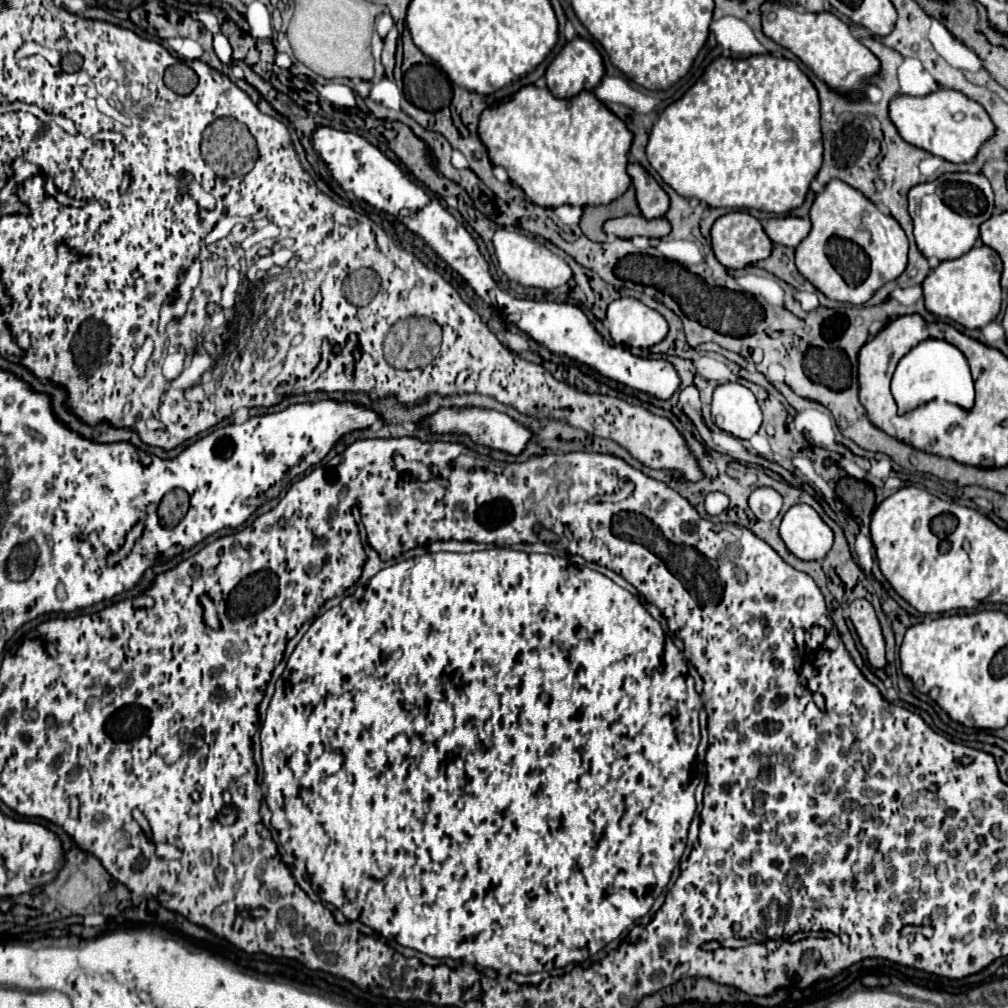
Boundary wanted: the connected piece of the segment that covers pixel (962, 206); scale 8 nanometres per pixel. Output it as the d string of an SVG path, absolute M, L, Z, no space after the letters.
M942 174L934 182L918 184L908 194L908 210L914 220L914 236L918 250L938 260L954 260L964 256L980 238L980 224L994 214L994 194L990 182L982 174Z

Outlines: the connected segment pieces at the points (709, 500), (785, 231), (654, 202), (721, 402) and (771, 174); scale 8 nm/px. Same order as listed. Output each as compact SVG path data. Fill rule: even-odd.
M710 492L706 498L704 498L704 508L708 514L720 514L724 512L728 506L728 498L722 494L722 492Z
M786 216L786 218L772 218L766 224L766 234L774 244L790 246L796 248L808 234L810 234L810 218L796 218L796 216Z
M630 164L628 174L636 188L636 200L642 210L642 216L648 220L662 218L670 208L670 198L662 190L662 186L640 164Z
M728 382L714 390L712 420L724 432L746 440L758 432L762 412L754 394L746 386Z
M770 54L764 56L750 56L750 58L716 58L704 72L702 82L694 84L678 102L670 104L654 124L650 132L650 140L646 146L646 156L650 166L660 174L660 178L674 188L680 196L684 198L698 198L706 202L708 206L714 208L732 208L732 210L742 210L742 208L754 208L762 212L772 212L772 214L786 214L792 208L798 208L804 204L806 194L810 190L810 182L816 178L820 164L822 164L822 132L820 132L820 102L814 84L808 80L808 76L798 68L796 62L786 60L786 58L774 58Z

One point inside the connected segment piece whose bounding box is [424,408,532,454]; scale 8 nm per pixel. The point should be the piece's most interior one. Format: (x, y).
(488, 427)

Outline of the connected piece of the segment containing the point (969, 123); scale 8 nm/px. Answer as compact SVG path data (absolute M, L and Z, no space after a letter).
M940 88L924 98L896 96L890 102L890 116L900 136L908 144L954 164L972 162L978 150L996 134L996 126L986 110L980 104L968 100L962 92L950 88Z

